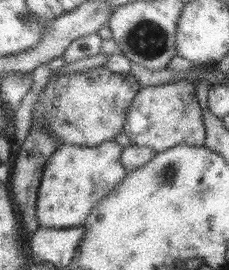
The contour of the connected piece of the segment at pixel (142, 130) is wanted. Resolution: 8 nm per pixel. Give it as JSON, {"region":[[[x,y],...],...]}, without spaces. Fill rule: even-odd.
{"region":[[[202,77],[196,80],[182,79],[161,85],[145,86],[137,91],[127,111],[122,132],[130,138],[131,145],[144,146],[163,152],[182,144],[203,147],[205,127],[195,88]]]}

